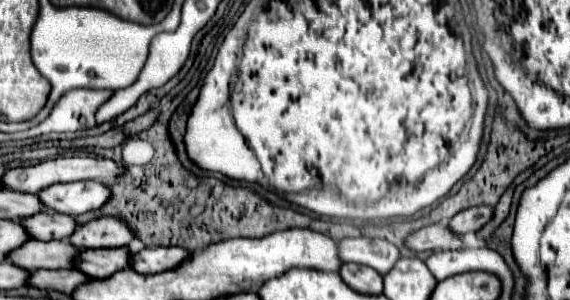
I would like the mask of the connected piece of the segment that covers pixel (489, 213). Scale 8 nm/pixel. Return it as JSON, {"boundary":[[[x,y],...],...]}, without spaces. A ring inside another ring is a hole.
{"boundary":[[[471,207],[471,209],[463,209],[461,213],[457,213],[451,221],[449,221],[449,227],[463,235],[467,231],[479,231],[487,221],[493,219],[493,209],[491,207]]]}

